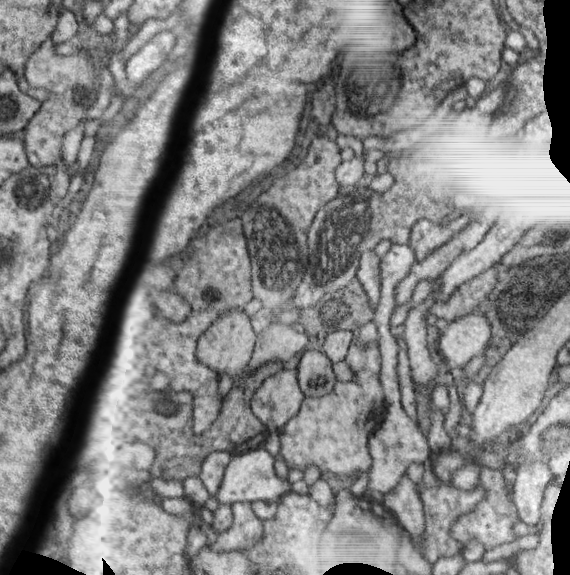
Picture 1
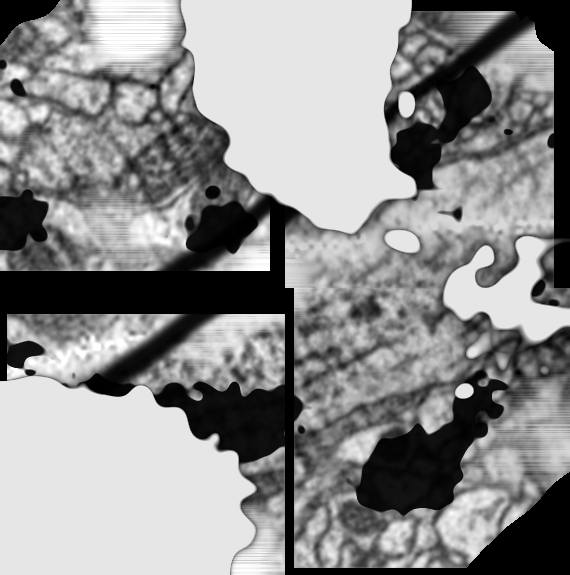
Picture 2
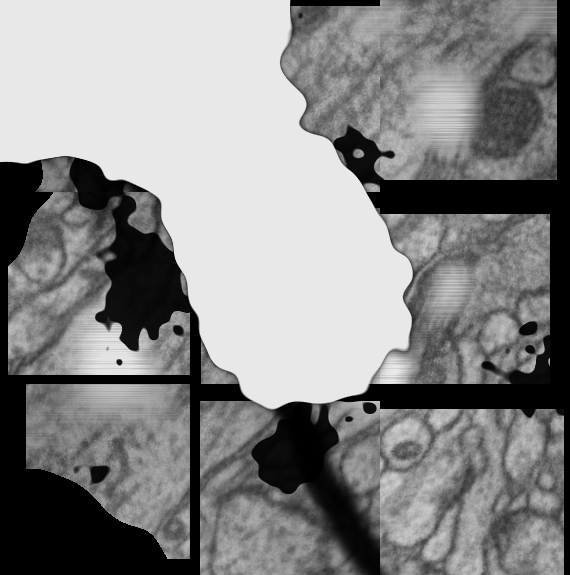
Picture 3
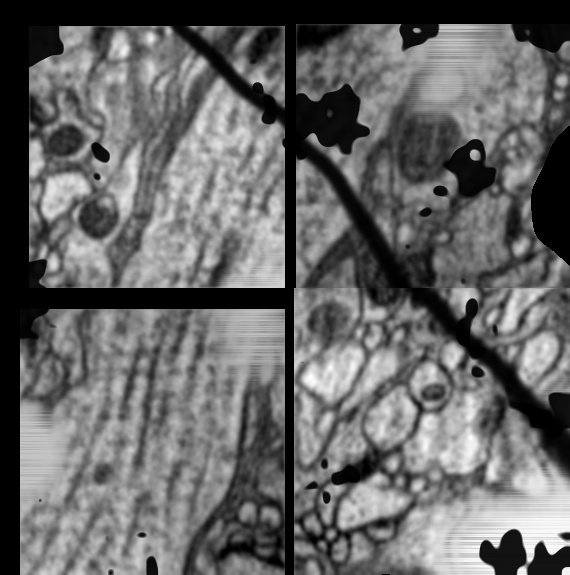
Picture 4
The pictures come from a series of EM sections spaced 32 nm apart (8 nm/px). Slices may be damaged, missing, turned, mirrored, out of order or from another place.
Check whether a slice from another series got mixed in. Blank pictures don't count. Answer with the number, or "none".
none

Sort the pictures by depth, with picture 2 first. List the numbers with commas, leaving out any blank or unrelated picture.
2, 3, 4, 1

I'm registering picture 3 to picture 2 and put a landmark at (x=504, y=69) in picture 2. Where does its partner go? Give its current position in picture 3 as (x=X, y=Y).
(x=233, y=553)

